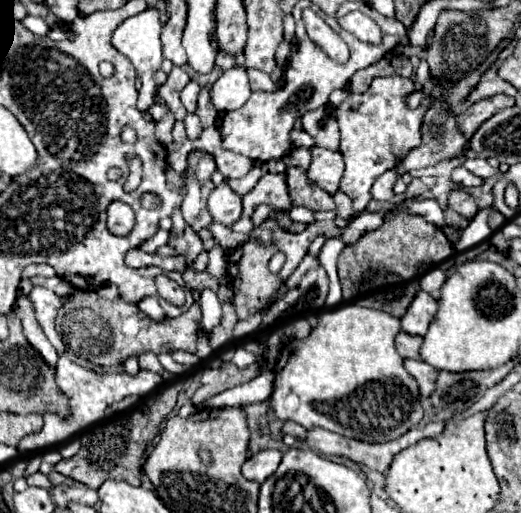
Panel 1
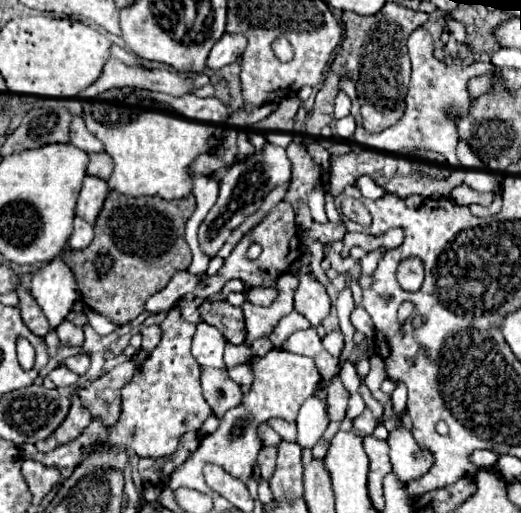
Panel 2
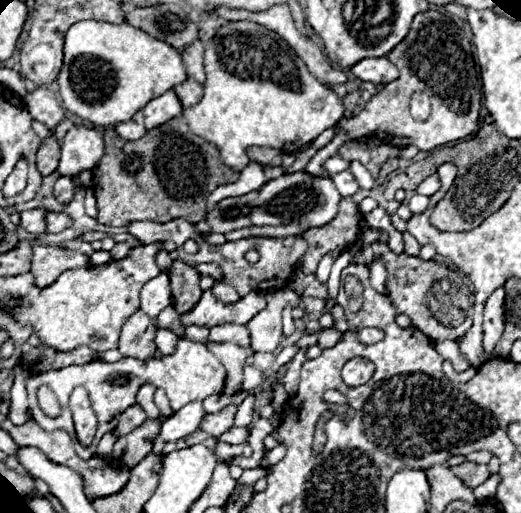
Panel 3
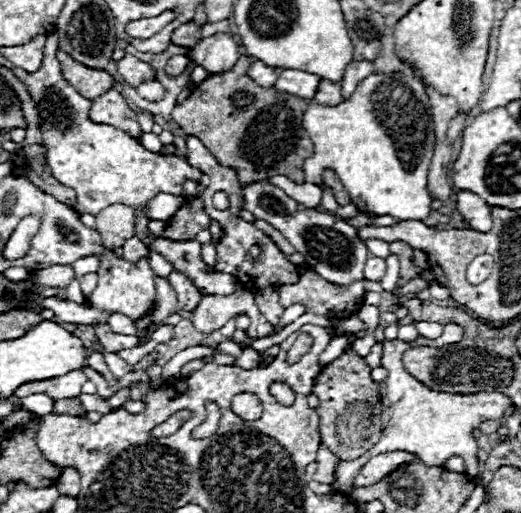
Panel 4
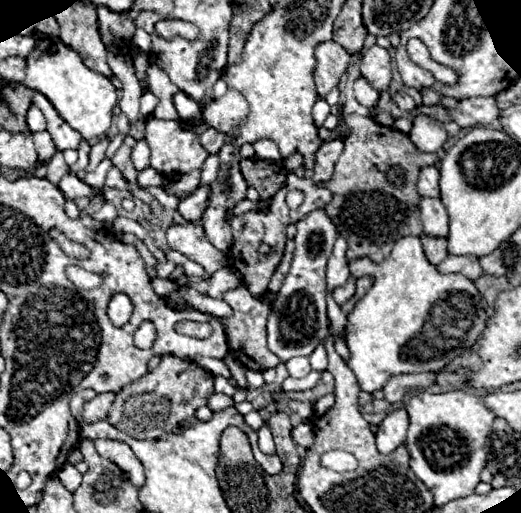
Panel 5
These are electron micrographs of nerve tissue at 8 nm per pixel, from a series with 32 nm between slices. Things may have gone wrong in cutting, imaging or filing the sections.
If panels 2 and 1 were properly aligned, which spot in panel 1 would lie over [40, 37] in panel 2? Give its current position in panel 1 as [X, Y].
[449, 499]

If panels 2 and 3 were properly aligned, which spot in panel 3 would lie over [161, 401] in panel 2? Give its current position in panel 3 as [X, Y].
[87, 305]

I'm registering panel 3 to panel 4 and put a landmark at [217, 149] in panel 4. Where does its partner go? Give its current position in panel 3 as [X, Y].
[153, 214]

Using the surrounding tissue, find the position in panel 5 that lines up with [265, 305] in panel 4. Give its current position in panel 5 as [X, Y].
[218, 281]

